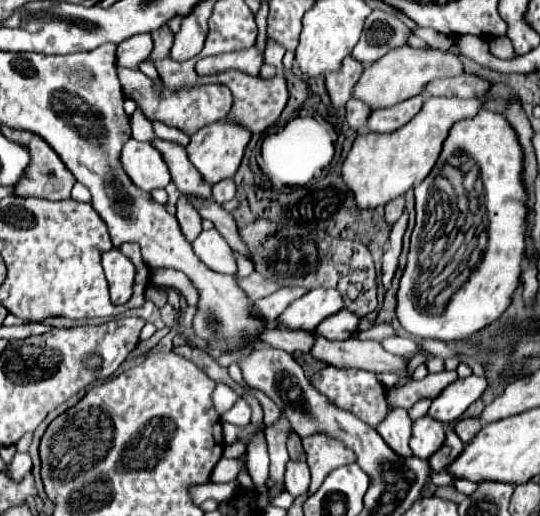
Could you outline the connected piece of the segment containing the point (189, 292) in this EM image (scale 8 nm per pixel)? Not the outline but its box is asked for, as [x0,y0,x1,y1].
[150,269,198,306]

